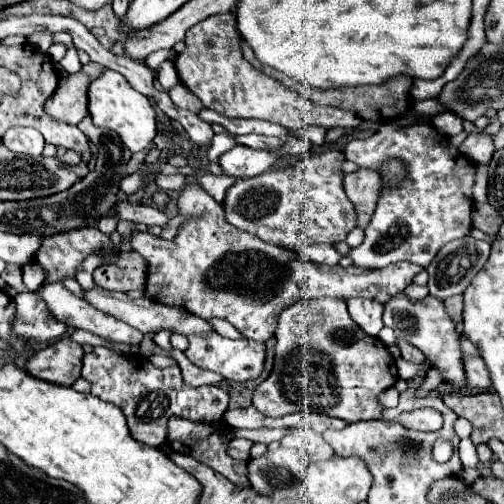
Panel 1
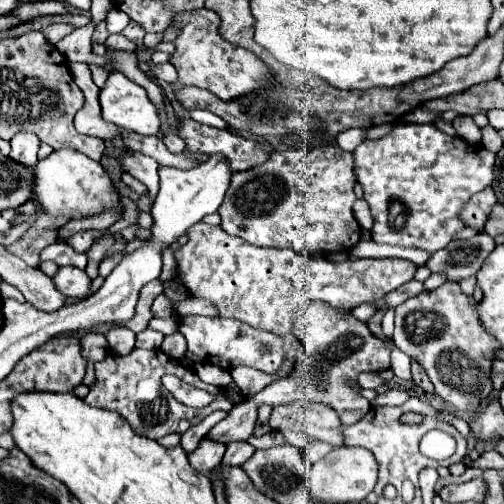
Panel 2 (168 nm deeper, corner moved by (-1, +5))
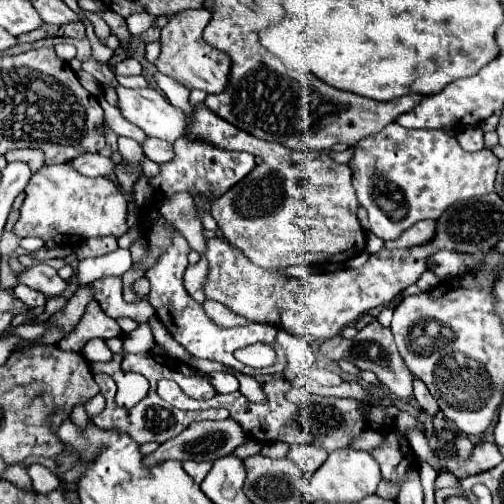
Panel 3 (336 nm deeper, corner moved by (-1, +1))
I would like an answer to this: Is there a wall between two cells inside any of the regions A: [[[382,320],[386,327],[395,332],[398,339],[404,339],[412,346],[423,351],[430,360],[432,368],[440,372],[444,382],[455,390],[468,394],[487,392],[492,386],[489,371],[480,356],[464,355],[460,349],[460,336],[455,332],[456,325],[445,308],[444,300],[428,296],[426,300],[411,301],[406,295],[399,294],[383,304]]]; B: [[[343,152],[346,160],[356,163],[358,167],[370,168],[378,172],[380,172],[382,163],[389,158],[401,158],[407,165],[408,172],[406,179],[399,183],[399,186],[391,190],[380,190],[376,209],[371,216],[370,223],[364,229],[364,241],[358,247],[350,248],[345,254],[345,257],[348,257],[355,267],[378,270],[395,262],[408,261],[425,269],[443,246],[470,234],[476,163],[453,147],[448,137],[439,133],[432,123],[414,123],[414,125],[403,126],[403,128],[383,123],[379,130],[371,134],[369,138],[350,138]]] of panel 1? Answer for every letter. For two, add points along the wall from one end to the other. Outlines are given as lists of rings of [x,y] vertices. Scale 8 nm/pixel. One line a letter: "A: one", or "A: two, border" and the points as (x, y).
A: two, border (464, 355), (461, 358), (461, 362), (465, 376), (465, 390)
B: one

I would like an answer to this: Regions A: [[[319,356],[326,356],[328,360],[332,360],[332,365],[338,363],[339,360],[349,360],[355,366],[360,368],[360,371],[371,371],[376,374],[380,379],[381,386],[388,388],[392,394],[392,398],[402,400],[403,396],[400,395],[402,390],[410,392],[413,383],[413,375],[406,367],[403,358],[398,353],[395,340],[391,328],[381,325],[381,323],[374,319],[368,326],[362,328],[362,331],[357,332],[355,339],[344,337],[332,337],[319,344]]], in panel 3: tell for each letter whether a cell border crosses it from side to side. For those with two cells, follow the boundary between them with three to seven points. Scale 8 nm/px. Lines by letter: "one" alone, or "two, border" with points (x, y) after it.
A: one

